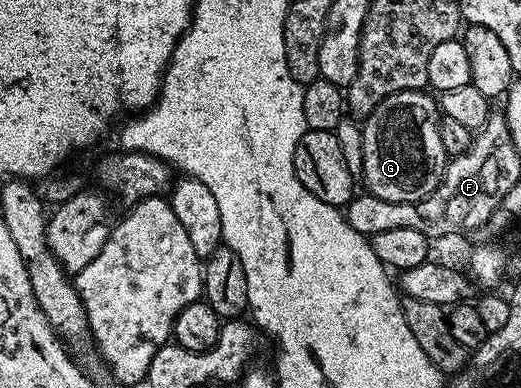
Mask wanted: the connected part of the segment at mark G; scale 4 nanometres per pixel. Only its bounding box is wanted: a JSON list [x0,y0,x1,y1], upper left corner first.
[362,90,450,203]

